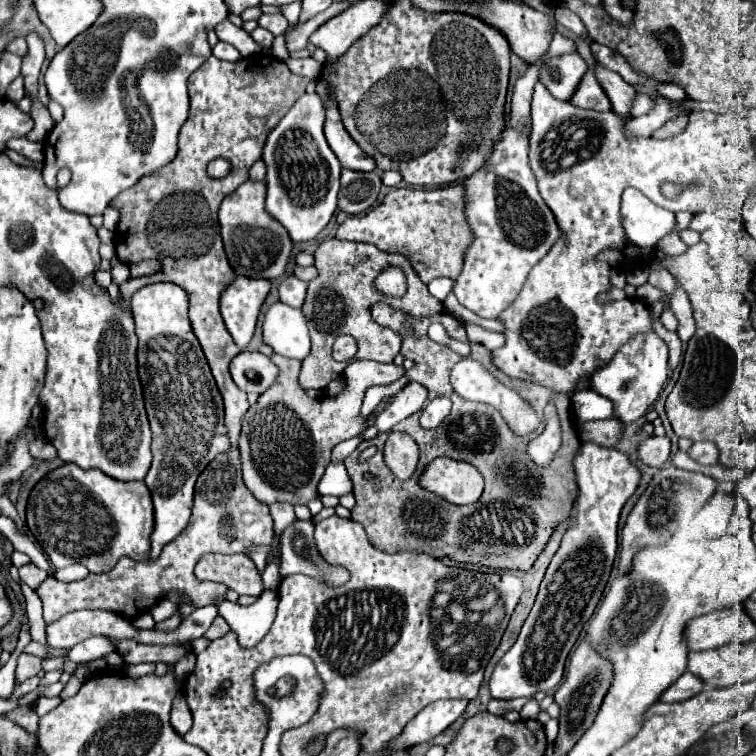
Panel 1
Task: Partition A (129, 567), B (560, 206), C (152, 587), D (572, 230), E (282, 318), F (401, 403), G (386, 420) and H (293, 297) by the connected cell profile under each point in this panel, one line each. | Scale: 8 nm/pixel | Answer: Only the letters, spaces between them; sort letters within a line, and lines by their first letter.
A C
B D
E
F G
H

